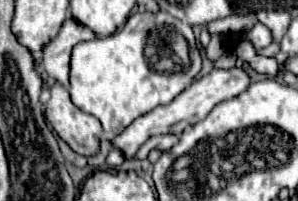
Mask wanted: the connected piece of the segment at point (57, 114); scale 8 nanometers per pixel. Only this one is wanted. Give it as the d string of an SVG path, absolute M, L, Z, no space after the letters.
M56 83L50 89L50 99L46 103L46 121L64 139L72 151L80 155L94 155L98 151L98 141L102 135L100 121L78 109L64 85Z

